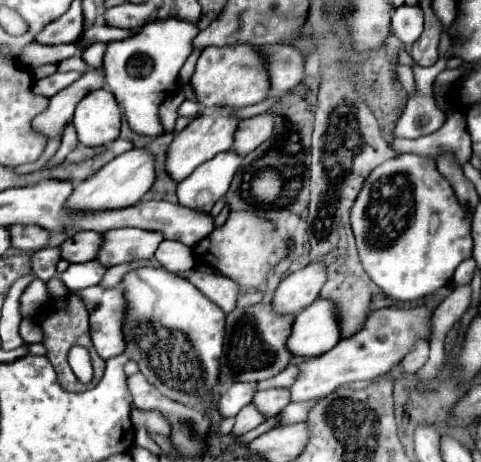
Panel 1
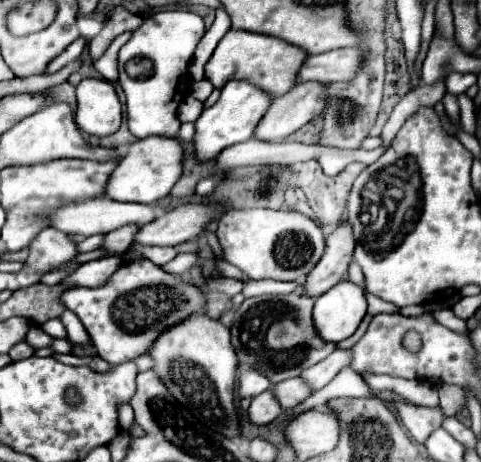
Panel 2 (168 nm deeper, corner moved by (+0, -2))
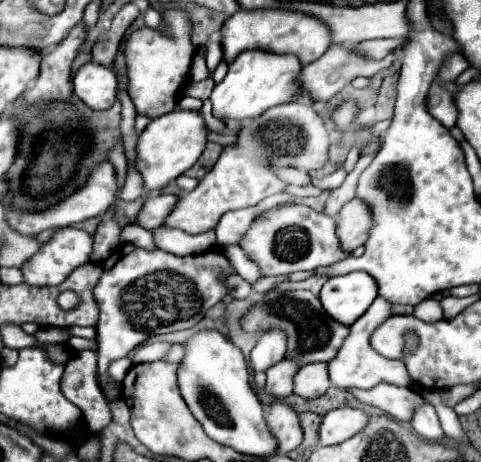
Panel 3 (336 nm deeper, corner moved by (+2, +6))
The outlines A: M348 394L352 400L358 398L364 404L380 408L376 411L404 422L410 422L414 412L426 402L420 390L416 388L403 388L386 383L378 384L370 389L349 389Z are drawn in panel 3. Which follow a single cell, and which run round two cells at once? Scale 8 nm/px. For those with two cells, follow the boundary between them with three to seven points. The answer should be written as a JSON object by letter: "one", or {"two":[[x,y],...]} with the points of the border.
{"A":"one"}

